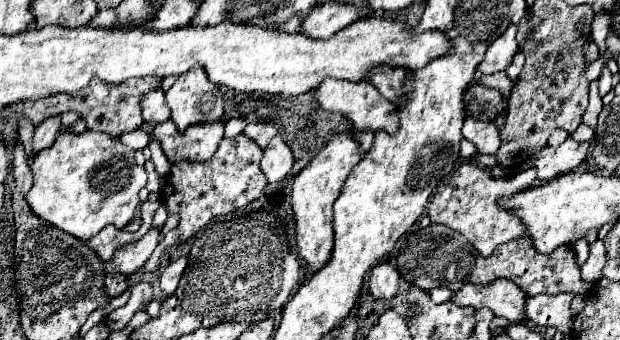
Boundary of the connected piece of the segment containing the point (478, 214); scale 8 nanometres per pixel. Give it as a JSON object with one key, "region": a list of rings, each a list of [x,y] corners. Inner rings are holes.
{"region":[[[472,165],[458,167],[442,183],[438,183],[438,189],[428,203],[428,217],[432,223],[442,223],[462,233],[478,249],[478,253],[488,257],[496,245],[526,237],[526,225],[522,223],[522,219],[518,219],[510,211],[504,211],[504,207],[498,205],[498,199],[516,195],[518,191],[532,187],[534,181],[536,173],[532,169],[502,179],[494,179],[482,167],[472,167]],[[454,175],[456,175],[456,185],[454,185]]]}

